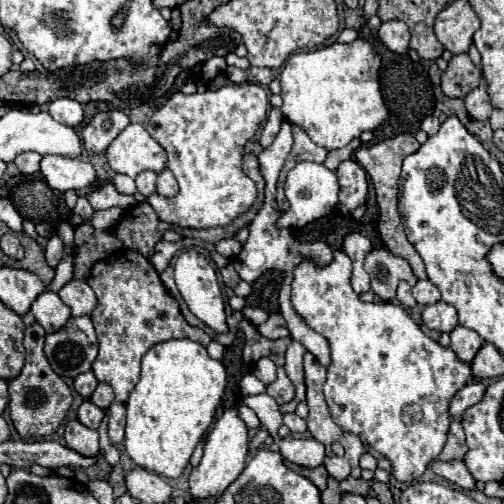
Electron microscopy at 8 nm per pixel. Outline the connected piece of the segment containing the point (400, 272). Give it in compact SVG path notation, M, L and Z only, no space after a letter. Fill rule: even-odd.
M386 248L372 250L364 260L364 270L372 278L372 292L384 302L396 298L396 286L400 280L416 284L410 264L404 258L390 254Z

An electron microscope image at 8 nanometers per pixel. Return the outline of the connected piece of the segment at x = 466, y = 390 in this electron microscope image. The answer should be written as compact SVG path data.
M486 382L466 384L466 386L452 398L452 402L450 402L450 416L452 416L452 418L460 418L466 408L478 404L478 402L484 398L486 388L488 388Z

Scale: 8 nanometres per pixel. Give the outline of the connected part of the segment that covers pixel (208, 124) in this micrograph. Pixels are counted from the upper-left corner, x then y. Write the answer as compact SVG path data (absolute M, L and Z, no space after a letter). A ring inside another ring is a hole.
M232 84L214 92L206 90L192 96L170 96L168 102L154 112L146 130L164 148L168 156L166 168L176 176L180 190L174 198L164 198L160 194L134 194L134 198L140 204L152 204L160 220L182 228L230 224L256 200L256 186L242 172L242 156L244 144L266 120L266 110L268 94L258 84ZM194 108L198 108L198 112Z

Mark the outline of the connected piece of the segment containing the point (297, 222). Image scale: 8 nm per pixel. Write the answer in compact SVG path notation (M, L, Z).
M298 162L286 176L286 198L290 202L290 210L284 212L278 220L276 220L276 228L302 228L308 222L332 212L338 204L338 178L332 170L328 170L322 164L316 162Z

